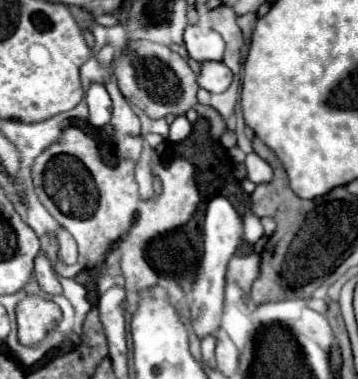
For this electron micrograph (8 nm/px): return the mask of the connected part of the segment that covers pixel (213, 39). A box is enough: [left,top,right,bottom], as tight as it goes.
[183,25,225,63]

